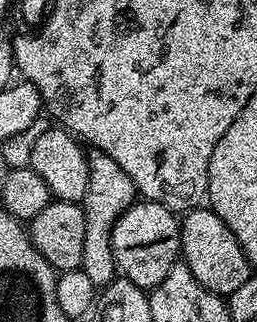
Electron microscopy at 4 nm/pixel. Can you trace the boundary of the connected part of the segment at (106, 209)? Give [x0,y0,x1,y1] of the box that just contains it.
[80,151,137,288]

